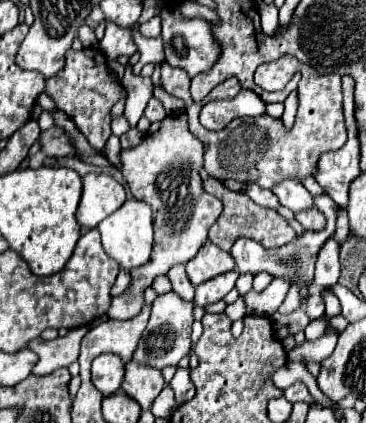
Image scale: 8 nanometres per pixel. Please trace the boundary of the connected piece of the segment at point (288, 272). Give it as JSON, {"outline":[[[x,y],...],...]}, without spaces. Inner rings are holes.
{"outline":[[[327,194],[323,196],[315,196],[315,206],[327,216],[327,226],[319,232],[305,232],[301,240],[285,244],[281,248],[275,250],[265,250],[259,242],[249,240],[249,238],[239,238],[233,248],[231,248],[231,256],[237,262],[237,270],[243,272],[251,272],[251,274],[259,274],[259,272],[269,272],[271,276],[281,276],[287,280],[293,280],[295,284],[301,284],[303,294],[305,294],[305,286],[313,282],[313,266],[315,266],[315,258],[319,248],[325,244],[325,240],[335,232],[335,222],[337,222],[337,214],[339,214],[339,206],[335,206],[335,202],[331,198],[327,198]]]}

